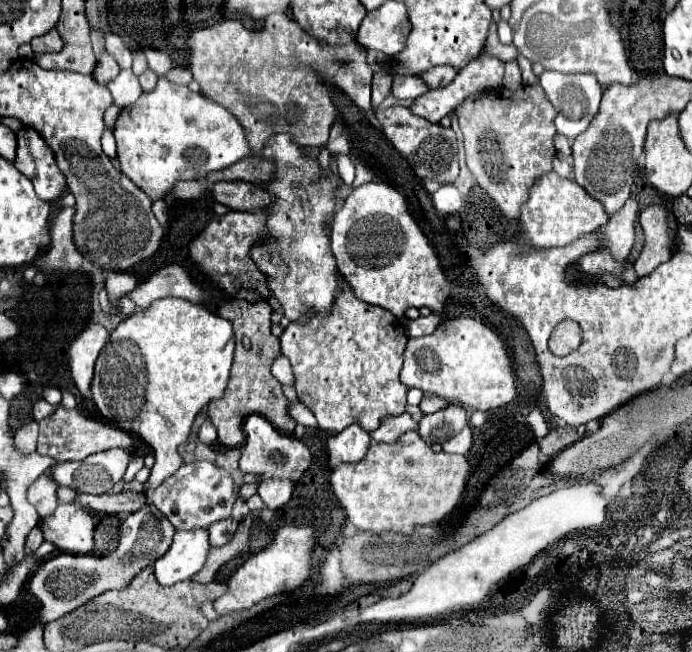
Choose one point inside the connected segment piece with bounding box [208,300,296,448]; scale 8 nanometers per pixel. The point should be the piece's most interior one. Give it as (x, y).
(251, 389)

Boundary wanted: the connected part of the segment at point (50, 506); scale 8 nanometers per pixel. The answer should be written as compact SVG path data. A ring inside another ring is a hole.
M48 476L38 478L30 490L28 490L28 502L38 510L40 518L46 518L54 512L54 508L58 506L58 498L56 498L56 488L58 484L54 480L50 480Z

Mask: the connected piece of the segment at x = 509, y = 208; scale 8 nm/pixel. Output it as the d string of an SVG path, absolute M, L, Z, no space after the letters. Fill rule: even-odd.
M538 84L522 86L512 94L482 90L456 108L464 132L466 164L506 218L518 218L518 210L522 202L526 202L530 186L542 174L552 170L552 158L556 154L552 144L556 134L554 114L554 106L546 94L542 94L542 86Z

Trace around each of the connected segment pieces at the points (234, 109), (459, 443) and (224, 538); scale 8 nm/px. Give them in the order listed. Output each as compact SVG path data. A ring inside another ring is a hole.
M272 14L266 20L266 26L258 32L246 30L242 22L234 18L226 18L210 28L196 30L186 38L186 44L190 48L188 68L194 74L194 80L200 84L202 94L208 100L228 108L240 120L254 152L260 152L264 148L264 142L272 134L272 130L290 132L300 146L324 146L328 142L331 126L338 116L329 97L328 88L338 88L358 108L370 110L372 70L366 62L364 46L358 42L348 42L344 46L320 44L316 38L306 34L296 20L288 18L286 14Z
M466 426L460 434L456 434L454 438L442 444L444 452L450 452L450 454L466 454L470 446L472 446L472 428L470 426Z
M222 520L222 522L216 522L214 526L208 528L208 536L210 536L210 544L212 546L222 546L226 544L234 532L238 528L238 522L236 520Z

